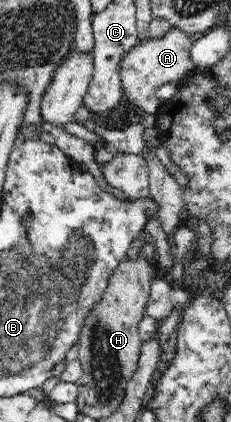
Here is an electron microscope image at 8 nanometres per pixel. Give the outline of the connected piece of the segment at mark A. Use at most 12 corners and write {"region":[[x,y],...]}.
{"region":[[171,27],[120,63],[125,104],[157,114],[156,89],[193,70],[203,34]]}

